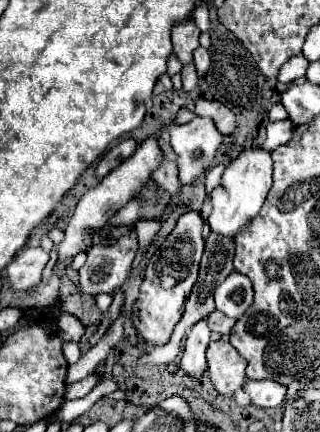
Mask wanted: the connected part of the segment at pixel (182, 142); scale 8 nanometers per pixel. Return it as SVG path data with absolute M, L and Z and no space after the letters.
M195 117L185 125L169 125L171 145L177 153L179 181L183 185L197 179L201 173L209 171L225 135L215 129L209 117Z

